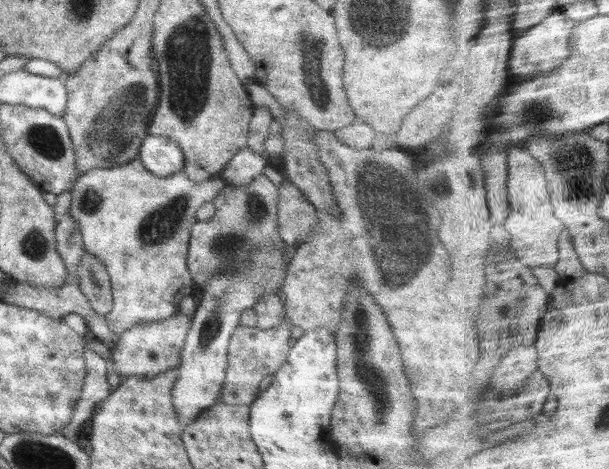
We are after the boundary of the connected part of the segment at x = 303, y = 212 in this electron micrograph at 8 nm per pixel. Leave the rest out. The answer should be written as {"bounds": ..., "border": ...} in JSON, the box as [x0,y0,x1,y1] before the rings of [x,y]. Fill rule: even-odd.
{"bounds":[276,180,319,248],"border":[[[283,180],[276,187],[279,198],[277,230],[285,244],[297,248],[306,241],[313,228],[317,228],[319,216],[316,208],[289,180]]]}

